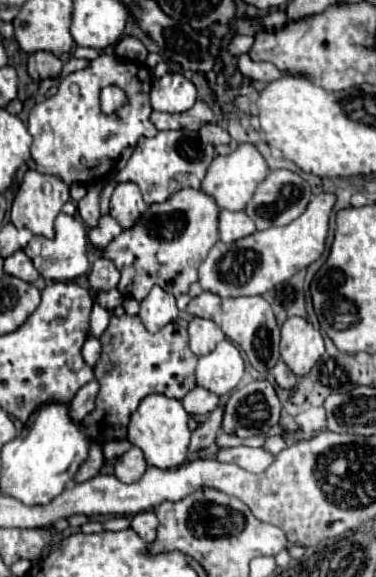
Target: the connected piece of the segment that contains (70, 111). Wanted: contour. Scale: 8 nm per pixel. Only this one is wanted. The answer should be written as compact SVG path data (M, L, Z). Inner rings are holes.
M100 53L88 69L74 71L64 77L54 97L38 103L28 119L28 131L34 137L30 147L36 171L58 177L66 185L94 183L114 171L116 161L126 145L136 145L144 135L154 137L158 131L148 121L152 107L148 105L148 89L152 73L142 63L122 63L112 55ZM106 85L116 85L126 93L126 103L112 115L100 109L100 91Z

